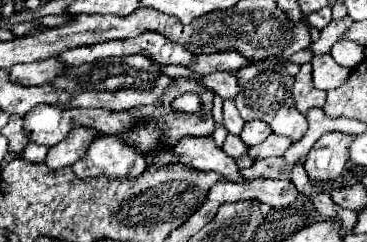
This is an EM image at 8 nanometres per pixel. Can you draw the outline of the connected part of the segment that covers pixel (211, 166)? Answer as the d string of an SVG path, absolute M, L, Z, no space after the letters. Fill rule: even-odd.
M183 138L177 146L175 146L177 154L181 156L181 164L187 164L195 170L203 170L203 172L217 172L219 176L223 176L229 182L247 182L241 180L241 172L235 164L233 158L229 158L221 148L215 146L213 138Z

